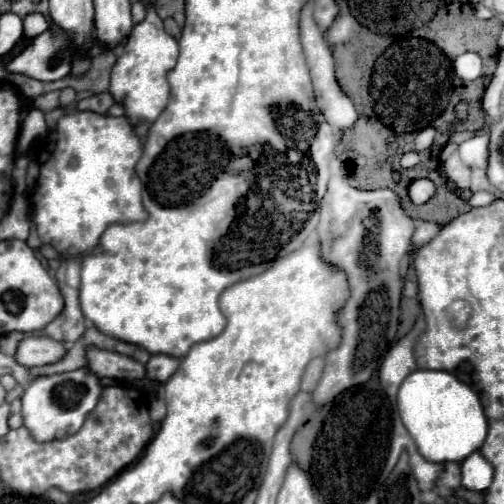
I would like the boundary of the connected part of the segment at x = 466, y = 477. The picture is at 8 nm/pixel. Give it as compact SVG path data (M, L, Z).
M473 451L461 463L461 487L467 491L485 491L493 481L493 467L481 455L481 451Z

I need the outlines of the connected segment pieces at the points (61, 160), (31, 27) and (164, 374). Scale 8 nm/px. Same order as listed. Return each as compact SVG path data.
M71 111L57 121L57 127L51 131L49 139L53 151L49 151L49 159L41 163L41 173L35 189L35 223L43 243L55 247L59 253L85 253L99 243L99 237L107 225L147 219L147 211L141 205L143 185L139 185L139 179L135 177L135 165L141 157L141 143L125 117Z
M31 13L23 21L23 33L25 33L25 37L37 37L47 27L49 27L49 21L43 15L39 15L39 13Z
M153 355L147 365L145 365L145 377L147 379L155 379L159 383L167 383L169 377L175 373L179 361L165 357L165 355Z

